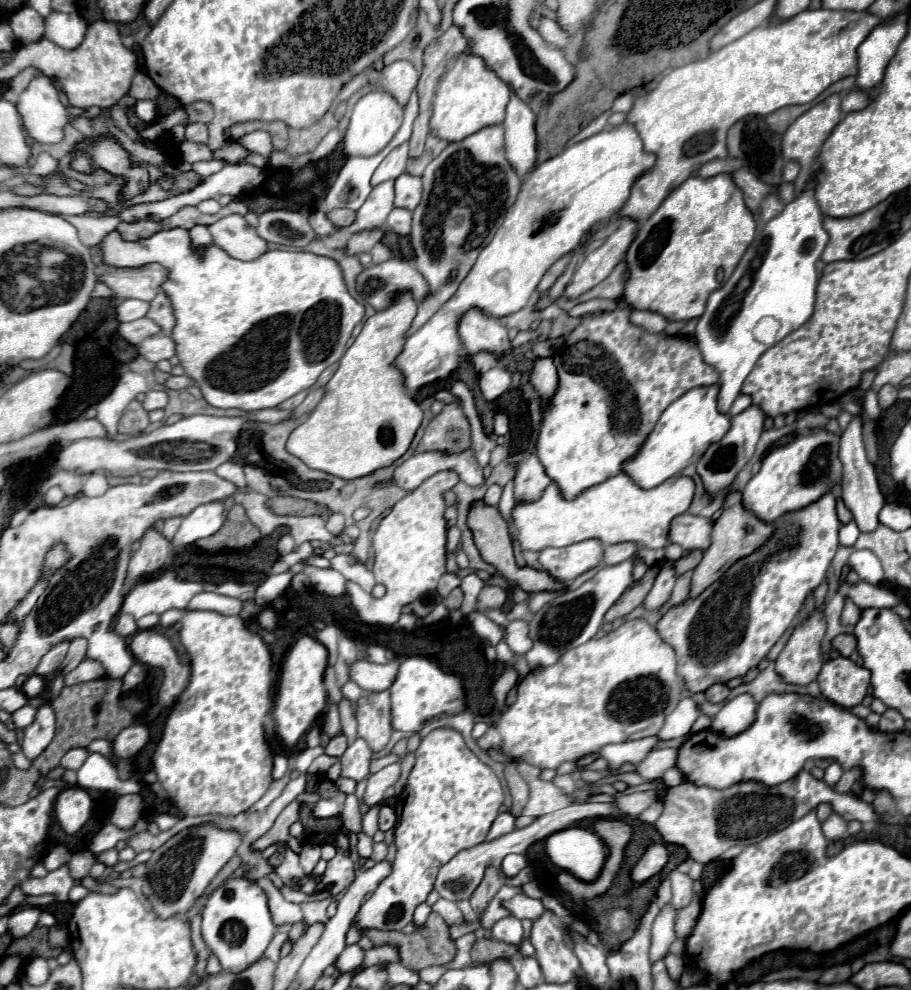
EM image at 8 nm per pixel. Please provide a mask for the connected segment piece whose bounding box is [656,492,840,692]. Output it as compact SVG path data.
M828 492L818 502L784 514L774 522L774 536L760 546L754 554L738 560L718 582L708 586L700 596L688 598L678 606L672 606L656 624L658 634L664 642L674 646L678 654L678 674L690 692L706 692L712 684L726 684L732 678L744 676L750 668L770 652L770 648L782 638L790 628L794 618L804 606L804 600L816 590L820 580L824 580L826 570L838 550L838 530L840 520L836 516L836 500Z

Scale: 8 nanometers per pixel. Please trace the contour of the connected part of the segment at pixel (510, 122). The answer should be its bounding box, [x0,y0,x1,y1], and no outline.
[504,92,536,176]

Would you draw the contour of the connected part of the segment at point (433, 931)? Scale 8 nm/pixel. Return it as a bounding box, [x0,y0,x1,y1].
[366,912,456,972]

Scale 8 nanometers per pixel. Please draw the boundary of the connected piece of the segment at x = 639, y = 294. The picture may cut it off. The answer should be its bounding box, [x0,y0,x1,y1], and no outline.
[624,174,756,320]

